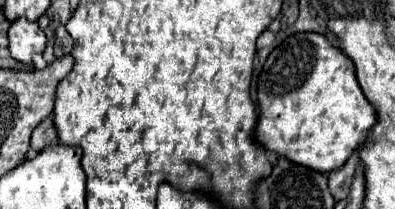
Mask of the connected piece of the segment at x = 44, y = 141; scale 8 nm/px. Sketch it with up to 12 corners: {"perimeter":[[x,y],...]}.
{"perimeter":[[45,118],[31,136],[31,148],[43,150],[55,144],[57,128]]}

